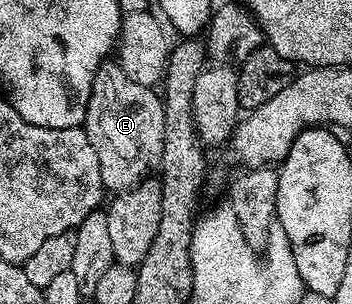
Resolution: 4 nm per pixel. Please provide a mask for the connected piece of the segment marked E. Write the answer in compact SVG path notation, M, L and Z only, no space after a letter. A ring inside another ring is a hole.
M114 59L104 60L91 83L85 131L93 150L97 150L101 182L108 193L126 192L148 179L147 171L154 169L163 155L164 130L160 93L155 88L141 86L141 82L133 82Z

